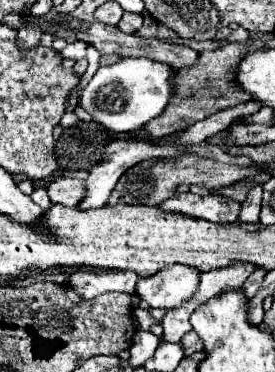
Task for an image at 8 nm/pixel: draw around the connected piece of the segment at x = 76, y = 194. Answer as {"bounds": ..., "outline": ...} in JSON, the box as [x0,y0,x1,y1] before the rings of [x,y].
{"bounds":[47,178,83,208],"outline":[[[57,178],[47,186],[49,200],[65,208],[75,208],[83,198],[83,180],[75,178]]]}

